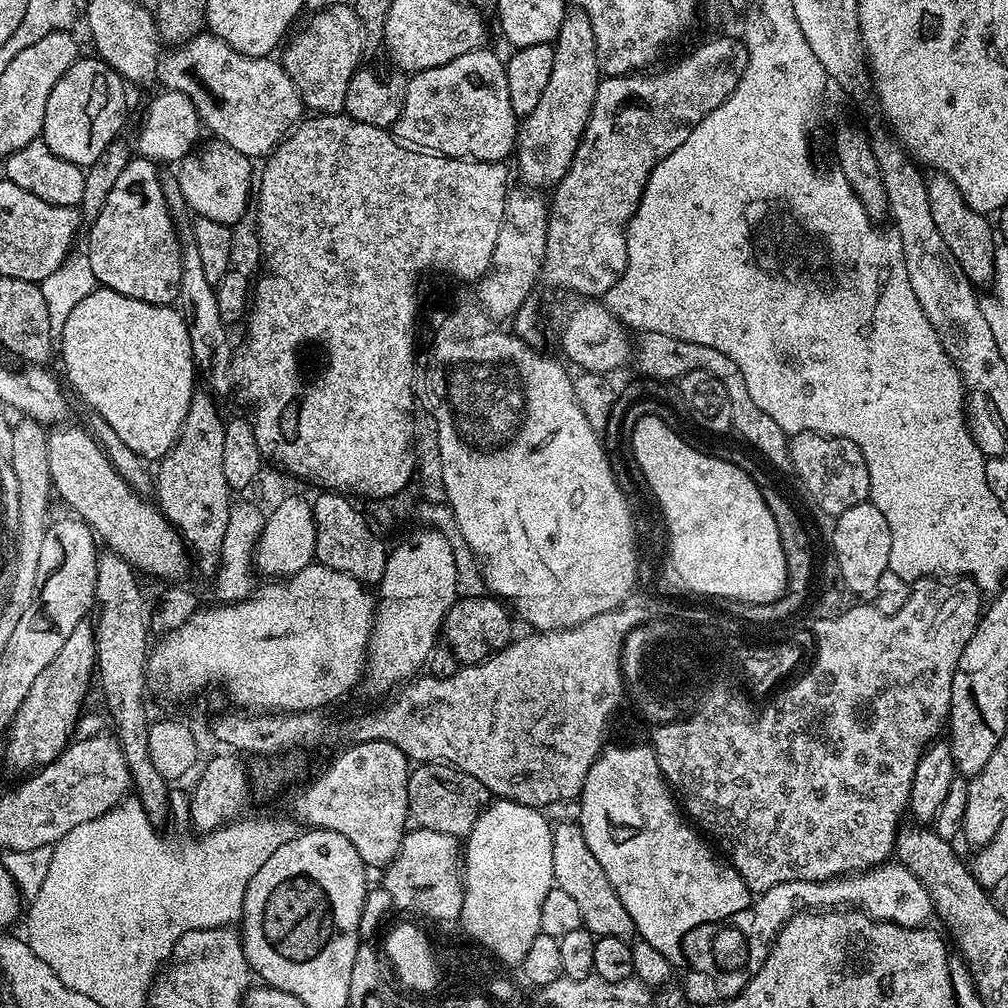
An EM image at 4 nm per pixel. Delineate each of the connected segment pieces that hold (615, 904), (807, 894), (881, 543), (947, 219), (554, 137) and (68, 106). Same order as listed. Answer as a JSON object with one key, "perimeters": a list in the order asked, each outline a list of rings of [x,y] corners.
{"perimeters":[[[[557,823],[552,830],[552,841],[554,842],[555,887],[566,890],[566,894],[574,898],[582,914],[583,927],[589,928],[597,938],[605,936],[631,941],[636,936],[634,918],[630,918],[630,914],[622,906],[621,899],[610,886],[602,866],[598,866],[598,860],[594,858],[594,854],[590,854],[590,848],[586,846],[579,823],[560,825]]],[[[885,862],[879,868],[849,874],[838,880],[825,880],[822,884],[801,880],[784,882],[759,893],[746,911],[739,912],[734,918],[735,927],[740,928],[744,937],[748,939],[747,971],[754,973],[760,969],[781,928],[801,906],[807,906],[812,910],[832,910],[837,906],[851,905],[848,904],[851,900],[861,900],[865,904],[861,905],[873,917],[905,926],[927,925],[928,919],[933,919],[934,916],[928,891],[922,886],[920,879],[899,862]]],[[[865,502],[858,506],[850,506],[850,510],[846,510],[840,516],[835,517],[832,528],[832,552],[836,555],[836,568],[840,571],[839,583],[843,585],[849,593],[852,592],[856,598],[871,598],[874,589],[878,587],[878,581],[881,580],[882,574],[888,571],[888,563],[890,562],[890,522],[886,522],[886,514],[882,514],[882,510],[878,510],[878,506],[874,506],[871,502]]],[[[939,174],[933,177],[932,180],[930,178],[927,181],[927,185],[928,201],[936,229],[945,239],[950,254],[954,256],[963,273],[974,286],[981,286],[980,284],[986,282],[991,283],[995,279],[998,247],[995,227],[989,222],[991,219],[985,213],[975,211],[970,207],[952,180]]],[[[568,10],[564,13],[564,22],[559,37],[554,42],[556,53],[554,54],[554,70],[550,72],[550,82],[546,84],[546,94],[542,94],[542,102],[534,108],[529,116],[519,121],[516,133],[516,146],[514,149],[514,161],[520,167],[520,176],[525,185],[533,190],[555,189],[560,179],[570,170],[570,166],[576,157],[576,151],[584,131],[588,125],[588,119],[594,106],[594,98],[598,94],[598,86],[602,79],[602,73],[596,57],[596,39],[594,30],[590,30],[590,18],[579,10]]],[[[78,58],[54,82],[50,98],[46,98],[46,118],[42,139],[58,158],[87,166],[97,160],[117,139],[124,124],[124,111],[128,108],[128,96],[124,93],[125,81],[109,64],[99,58]]]]}

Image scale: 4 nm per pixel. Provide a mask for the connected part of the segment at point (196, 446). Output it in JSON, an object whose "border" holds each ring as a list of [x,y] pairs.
{"border":[[[193,391],[182,430],[171,450],[158,461],[160,469],[154,472],[154,488],[156,484],[155,499],[160,511],[184,536],[187,547],[201,554],[200,564],[206,568],[221,555],[234,492],[226,482],[226,469],[222,466],[225,417],[220,417],[213,397],[200,391]]]}

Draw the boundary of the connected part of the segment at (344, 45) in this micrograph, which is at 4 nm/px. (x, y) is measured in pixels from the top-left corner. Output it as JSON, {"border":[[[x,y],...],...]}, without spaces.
{"border":[[[337,2],[328,8],[313,11],[310,16],[304,29],[283,45],[282,63],[305,109],[316,114],[340,114],[344,112],[346,86],[350,86],[350,78],[363,61],[360,59],[364,56],[366,33],[351,3]]]}

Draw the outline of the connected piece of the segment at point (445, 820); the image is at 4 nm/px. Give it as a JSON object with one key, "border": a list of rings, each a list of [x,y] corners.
{"border":[[[420,762],[408,774],[408,814],[419,827],[457,838],[467,837],[490,803],[490,793],[478,778],[443,762]]]}

